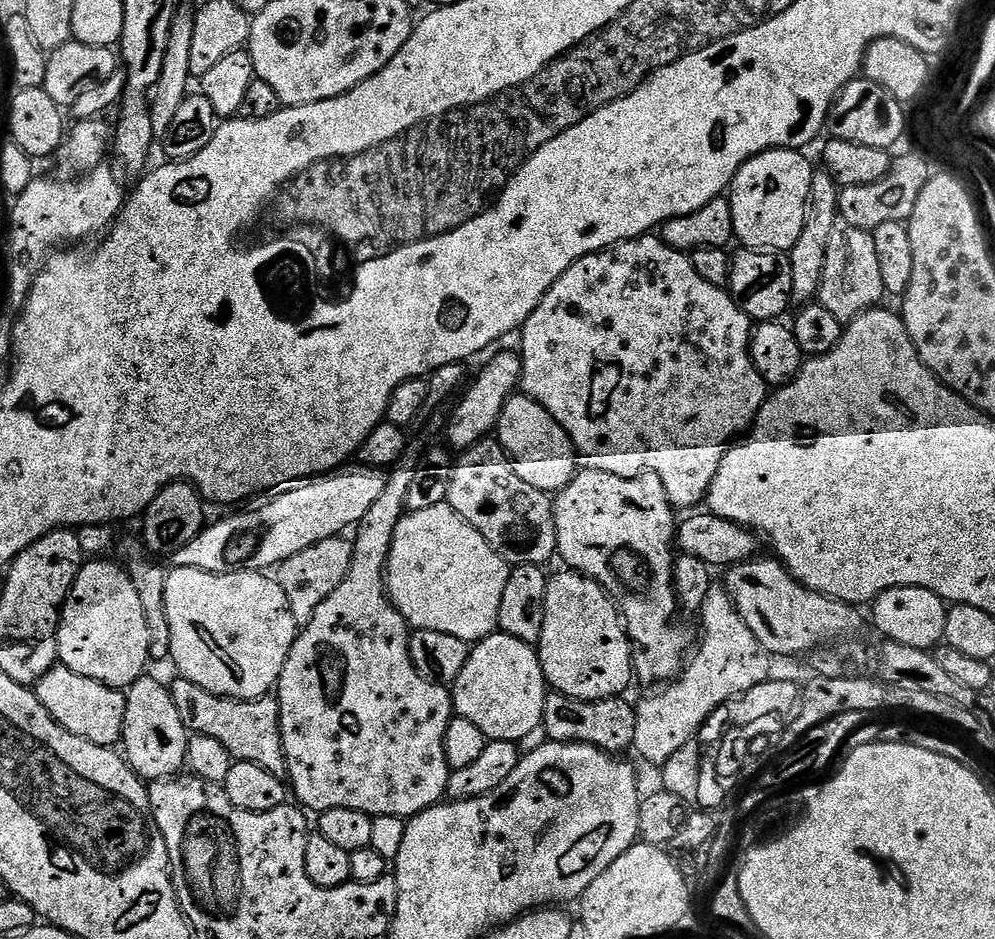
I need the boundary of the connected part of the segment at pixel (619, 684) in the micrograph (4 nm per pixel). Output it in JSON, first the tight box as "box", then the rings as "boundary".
{"box":[538,571,634,702],"boundary":[[[563,571],[556,577],[553,575],[546,586],[546,606],[538,651],[547,687],[561,697],[585,702],[623,697],[624,691],[634,684],[634,673],[632,642],[628,639],[620,612],[601,584],[589,577],[581,576],[578,572]]]}

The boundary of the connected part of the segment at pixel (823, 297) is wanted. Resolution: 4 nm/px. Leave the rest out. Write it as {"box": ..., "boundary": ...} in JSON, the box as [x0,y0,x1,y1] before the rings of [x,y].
{"box":[818,219,885,322],"boundary":[[[836,219],[834,230],[830,233],[830,243],[826,246],[826,266],[822,270],[818,303],[826,306],[834,318],[847,322],[854,319],[857,312],[879,305],[883,301],[880,299],[885,299],[885,296],[872,233]]]}

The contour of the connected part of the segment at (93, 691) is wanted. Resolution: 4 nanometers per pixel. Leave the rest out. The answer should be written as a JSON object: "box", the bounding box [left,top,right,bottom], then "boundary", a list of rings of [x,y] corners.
{"box":[34,666,128,748],"boundary":[[[57,666],[35,684],[34,691],[54,722],[61,724],[70,734],[103,748],[112,748],[121,743],[128,701],[121,689],[111,688],[109,684],[94,678],[82,678],[82,674],[74,674],[74,670]]]}

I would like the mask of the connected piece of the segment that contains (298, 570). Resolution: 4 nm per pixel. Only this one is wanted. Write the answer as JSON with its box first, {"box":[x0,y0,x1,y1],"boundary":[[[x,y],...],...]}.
{"box":[276,536,352,625],"boundary":[[[344,536],[323,539],[320,543],[299,551],[281,563],[276,570],[276,579],[290,602],[291,613],[297,625],[308,624],[318,608],[341,585],[352,565],[352,540]]]}

